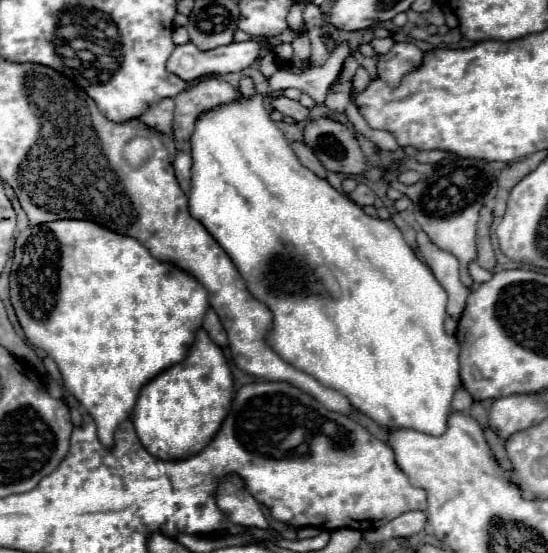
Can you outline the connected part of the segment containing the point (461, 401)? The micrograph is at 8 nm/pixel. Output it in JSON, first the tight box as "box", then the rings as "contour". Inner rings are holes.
{"box":[452,386,472,412],"contour":[[[460,386],[458,390],[456,390],[456,394],[454,394],[454,400],[452,400],[452,410],[456,410],[456,412],[468,412],[470,408],[472,408],[472,396]]]}

